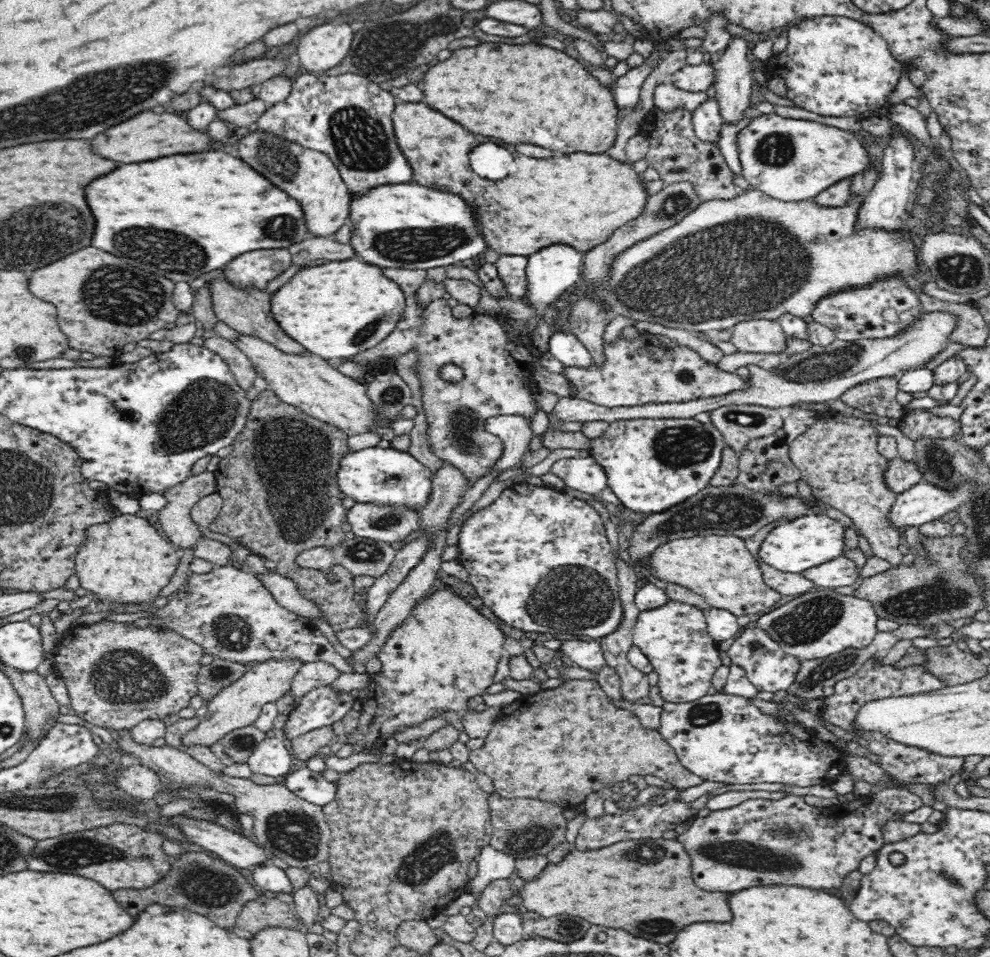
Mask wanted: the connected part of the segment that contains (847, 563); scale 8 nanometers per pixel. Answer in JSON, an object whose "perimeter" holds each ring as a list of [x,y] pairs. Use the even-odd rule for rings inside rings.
{"perimeter":[[[840,555],[825,563],[807,568],[801,572],[801,575],[810,580],[816,588],[835,589],[839,586],[851,585],[857,576],[857,570],[852,560]]]}

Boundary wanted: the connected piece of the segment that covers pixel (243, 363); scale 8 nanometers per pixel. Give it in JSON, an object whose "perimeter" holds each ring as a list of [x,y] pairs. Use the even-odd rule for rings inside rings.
{"perimeter":[[[216,336],[203,340],[202,346],[219,354],[229,364],[230,372],[233,374],[235,383],[246,393],[254,386],[257,374],[253,369],[250,359],[236,348],[232,341]]]}

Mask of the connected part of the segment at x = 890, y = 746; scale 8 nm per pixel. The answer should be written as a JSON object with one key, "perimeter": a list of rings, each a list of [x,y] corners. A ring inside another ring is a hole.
{"perimeter":[[[864,732],[863,737],[870,743],[867,748],[880,757],[881,768],[888,775],[904,783],[936,785],[940,782],[946,782],[955,774],[960,773],[963,768],[964,759],[944,757],[928,753],[926,750],[898,744],[890,739],[886,739],[886,737],[882,737],[882,734],[879,732]]]}

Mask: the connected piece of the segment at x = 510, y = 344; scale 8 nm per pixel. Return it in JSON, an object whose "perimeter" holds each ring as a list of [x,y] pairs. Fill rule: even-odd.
{"perimeter":[[[382,269],[382,275],[388,280],[394,281],[402,290],[406,305],[402,311],[402,316],[396,324],[393,332],[390,332],[386,338],[382,339],[376,346],[355,354],[348,358],[338,358],[329,360],[334,368],[338,368],[344,362],[355,362],[364,364],[365,372],[369,376],[376,376],[391,372],[392,362],[408,352],[417,354],[417,361],[413,364],[413,372],[419,380],[421,411],[423,412],[426,423],[426,440],[430,450],[445,464],[451,464],[455,470],[460,472],[466,479],[475,480],[481,477],[494,463],[500,458],[503,451],[503,444],[500,438],[486,429],[495,417],[519,414],[532,418],[534,415],[534,393],[540,389],[535,386],[531,378],[531,372],[540,365],[540,352],[531,343],[531,332],[536,325],[536,319],[528,320],[528,327],[525,333],[514,340],[508,341],[503,331],[502,320],[491,318],[490,315],[472,313],[466,318],[456,318],[452,315],[452,301],[447,298],[432,300],[430,304],[421,305],[417,298],[420,288],[427,282],[427,273],[425,271],[412,271],[409,269]],[[453,364],[462,372],[463,377],[460,381],[452,382],[442,379],[442,368]],[[519,376],[529,378],[529,387],[531,391],[524,389],[520,383]]]}

